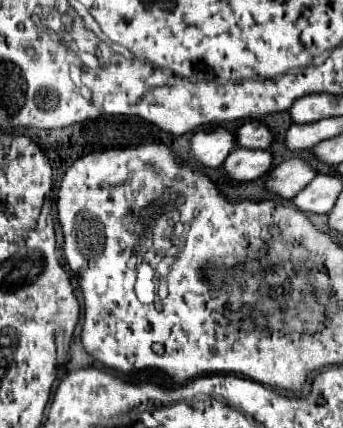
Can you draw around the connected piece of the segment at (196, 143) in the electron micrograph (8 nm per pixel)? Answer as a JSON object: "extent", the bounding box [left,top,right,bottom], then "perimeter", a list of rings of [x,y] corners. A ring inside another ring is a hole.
{"extent":[191,128,237,168],"perimeter":[[[227,128],[197,130],[195,136],[191,138],[193,158],[207,168],[221,166],[235,148],[237,148],[235,130],[227,130]]]}

